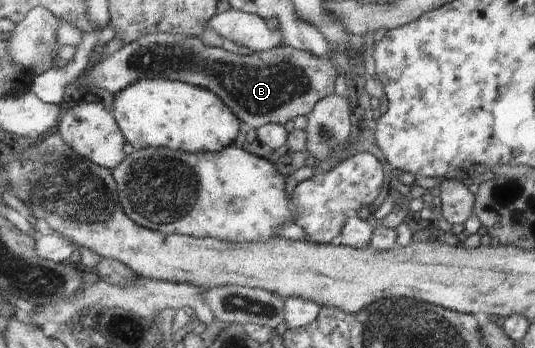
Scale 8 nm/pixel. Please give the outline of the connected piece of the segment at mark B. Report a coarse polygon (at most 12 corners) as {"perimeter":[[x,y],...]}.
{"perimeter":[[158,32],[88,66],[117,95],[141,79],[214,92],[257,129],[308,116],[340,71],[285,44],[243,56]]}

